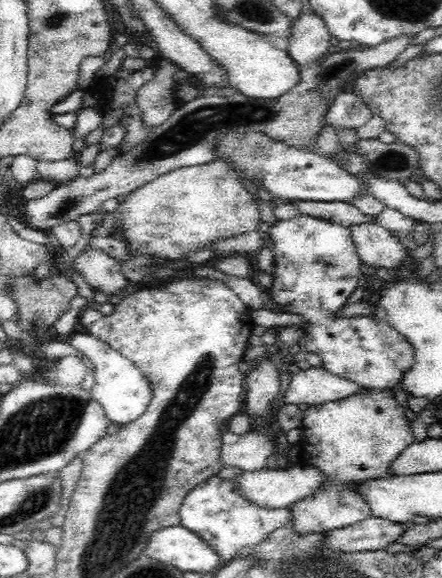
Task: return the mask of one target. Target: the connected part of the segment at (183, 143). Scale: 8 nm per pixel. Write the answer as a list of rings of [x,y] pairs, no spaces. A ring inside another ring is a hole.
[[[394,38],[363,51],[344,51],[334,55],[329,53],[319,63],[304,67],[299,75],[300,81],[276,99],[254,99],[236,92],[230,97],[200,96],[182,103],[173,115],[146,137],[142,145],[124,157],[116,157],[104,171],[87,178],[78,176],[73,182],[56,185],[48,195],[40,199],[27,201],[26,216],[22,222],[27,229],[44,232],[82,215],[99,212],[106,199],[124,197],[169,171],[222,159],[216,145],[226,135],[256,133],[292,148],[308,147],[325,126],[325,115],[331,100],[343,91],[347,83],[366,70],[382,68],[394,61],[407,48],[411,38]]]

